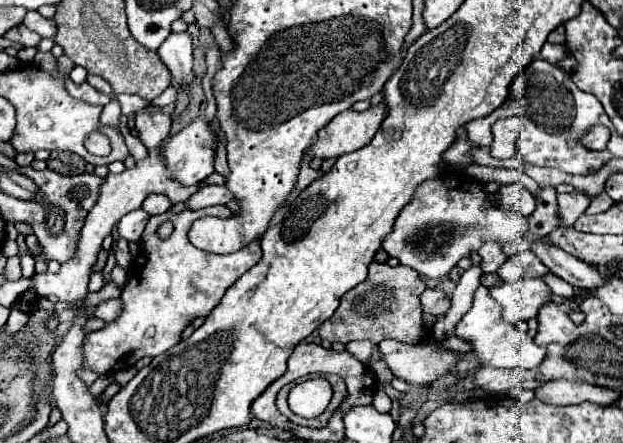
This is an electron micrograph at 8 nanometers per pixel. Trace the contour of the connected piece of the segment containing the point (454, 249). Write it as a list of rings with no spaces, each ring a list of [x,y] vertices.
[[[451,172],[435,179],[427,179],[417,187],[413,199],[401,209],[393,231],[385,235],[381,247],[389,257],[419,271],[419,275],[439,279],[445,277],[459,259],[471,255],[487,241],[509,243],[529,231],[525,215],[503,211],[499,207],[485,207],[487,195],[481,183],[460,172]]]

